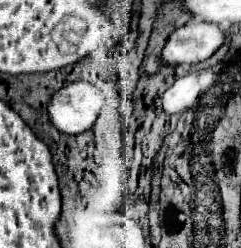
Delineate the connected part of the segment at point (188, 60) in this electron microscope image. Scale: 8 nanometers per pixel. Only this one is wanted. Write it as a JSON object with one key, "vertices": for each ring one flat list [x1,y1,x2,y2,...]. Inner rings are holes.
{"vertices":[[188,20,188,24,176,28,164,48,162,48,162,64,180,66,180,64,198,64,210,58,224,42,224,32,206,22]]}

